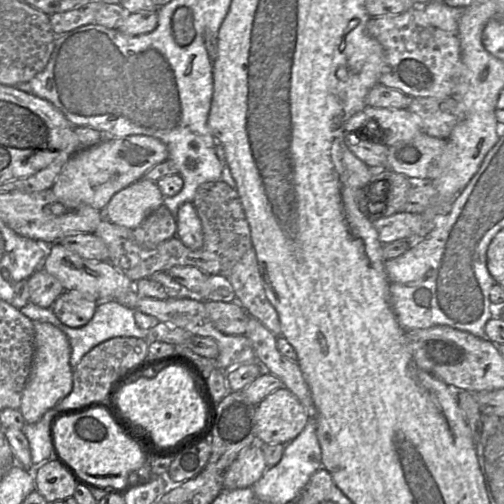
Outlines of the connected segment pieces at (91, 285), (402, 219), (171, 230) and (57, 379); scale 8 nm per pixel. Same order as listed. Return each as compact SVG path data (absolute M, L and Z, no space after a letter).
M59 242L49 245L42 268L57 278L64 291L79 291L96 301L113 300L134 289L134 282L116 269L109 261L87 260L70 251Z
M398 212L373 220L381 243L407 240L416 236L422 228L423 217L419 213Z
M161 205L132 231L134 241L143 249L154 249L161 242L176 236L176 219Z
M33 321L34 354L30 373L22 391L20 412L25 423L38 422L46 411L56 406L72 390L73 376L70 365L71 347L68 337L56 326Z

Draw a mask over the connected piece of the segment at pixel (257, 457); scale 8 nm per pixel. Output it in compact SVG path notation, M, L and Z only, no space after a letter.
M255 443L241 451L224 472L223 488L234 490L252 487L266 471L262 445Z

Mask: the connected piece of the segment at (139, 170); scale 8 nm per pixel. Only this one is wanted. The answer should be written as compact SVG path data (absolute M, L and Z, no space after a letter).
M131 135L104 139L96 146L73 155L51 190L60 199L79 202L103 211L117 192L143 178L147 171L167 160L168 156L167 146L151 136Z

